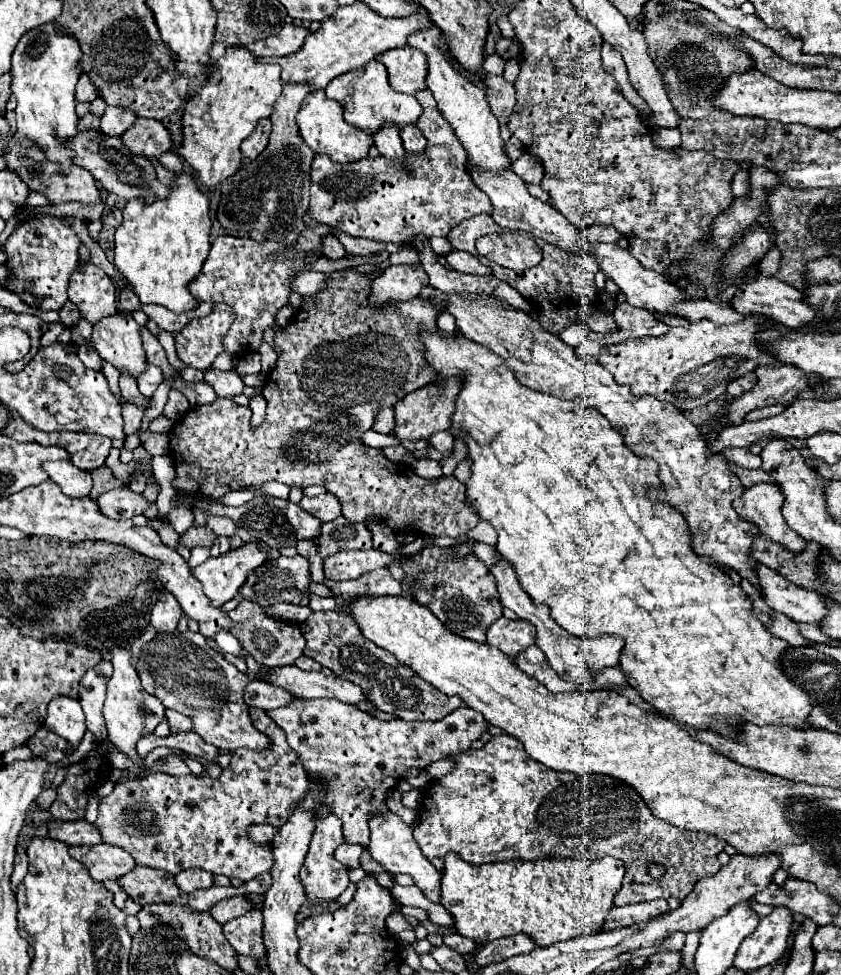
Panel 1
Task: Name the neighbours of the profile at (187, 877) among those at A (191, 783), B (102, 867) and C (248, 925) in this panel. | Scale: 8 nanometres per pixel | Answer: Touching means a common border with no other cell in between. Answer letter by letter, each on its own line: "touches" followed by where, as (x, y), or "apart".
A: touches (196, 867)
B: apart
C: apart

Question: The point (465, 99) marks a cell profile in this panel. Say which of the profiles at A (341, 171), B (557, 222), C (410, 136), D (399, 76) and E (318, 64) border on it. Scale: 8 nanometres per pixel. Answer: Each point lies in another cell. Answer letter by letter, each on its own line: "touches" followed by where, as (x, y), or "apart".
A: touches (449, 124)
B: touches (487, 171)
C: apart
D: touches (426, 60)
E: touches (417, 32)

